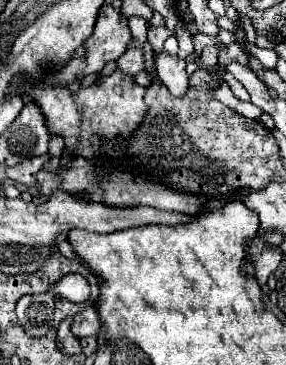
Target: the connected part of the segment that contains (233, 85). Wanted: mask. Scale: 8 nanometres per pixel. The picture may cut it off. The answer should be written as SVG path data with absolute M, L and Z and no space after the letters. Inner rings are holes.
M222 70L222 74L226 83L229 85L233 94L235 95L235 97L242 102L249 102L250 95L248 94L244 86L238 80L236 80L230 72Z

